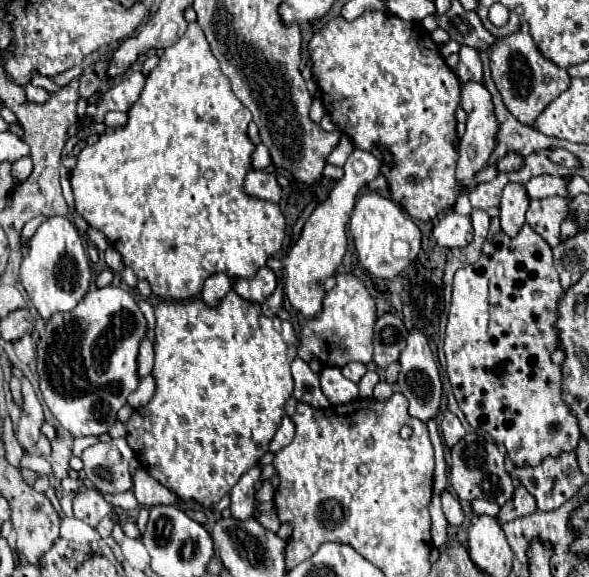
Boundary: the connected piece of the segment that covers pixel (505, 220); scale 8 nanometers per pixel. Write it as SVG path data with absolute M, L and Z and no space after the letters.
M508 184L502 192L502 204L500 204L500 224L502 232L510 238L518 236L520 228L524 226L524 214L528 210L530 198L526 190L520 184Z

